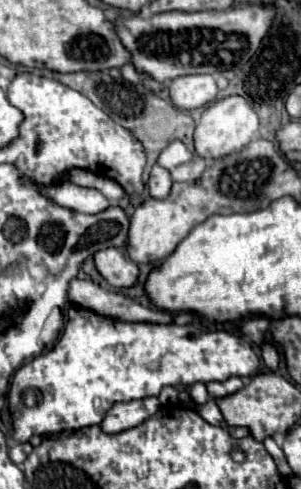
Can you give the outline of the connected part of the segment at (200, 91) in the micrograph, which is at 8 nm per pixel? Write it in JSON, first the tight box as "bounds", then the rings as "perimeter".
{"bounds":[169,76,219,110],"perimeter":[[[179,76],[169,82],[171,102],[181,110],[197,110],[217,98],[219,88],[213,76]]]}

